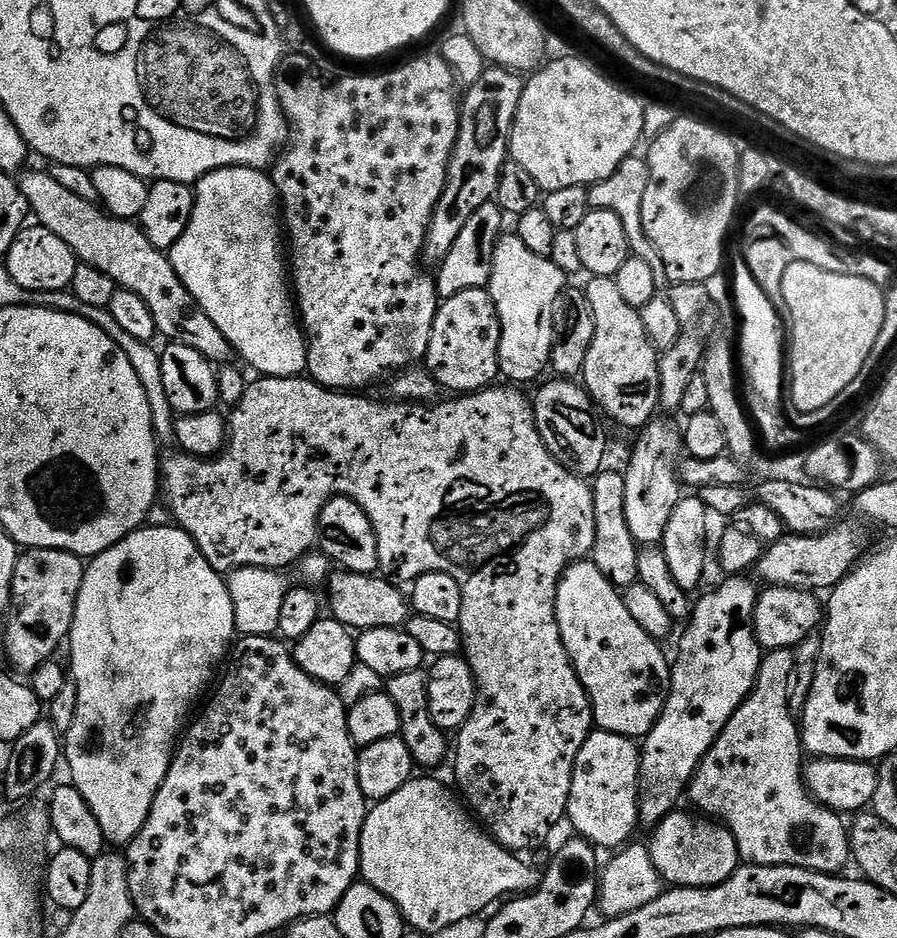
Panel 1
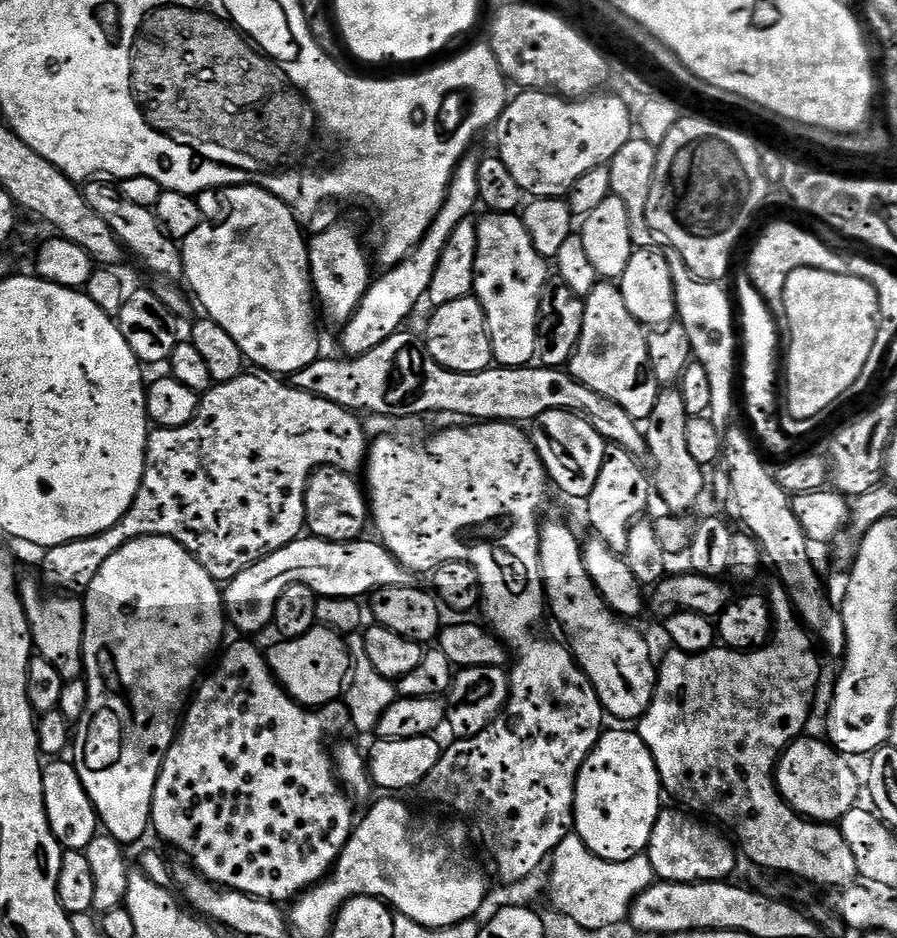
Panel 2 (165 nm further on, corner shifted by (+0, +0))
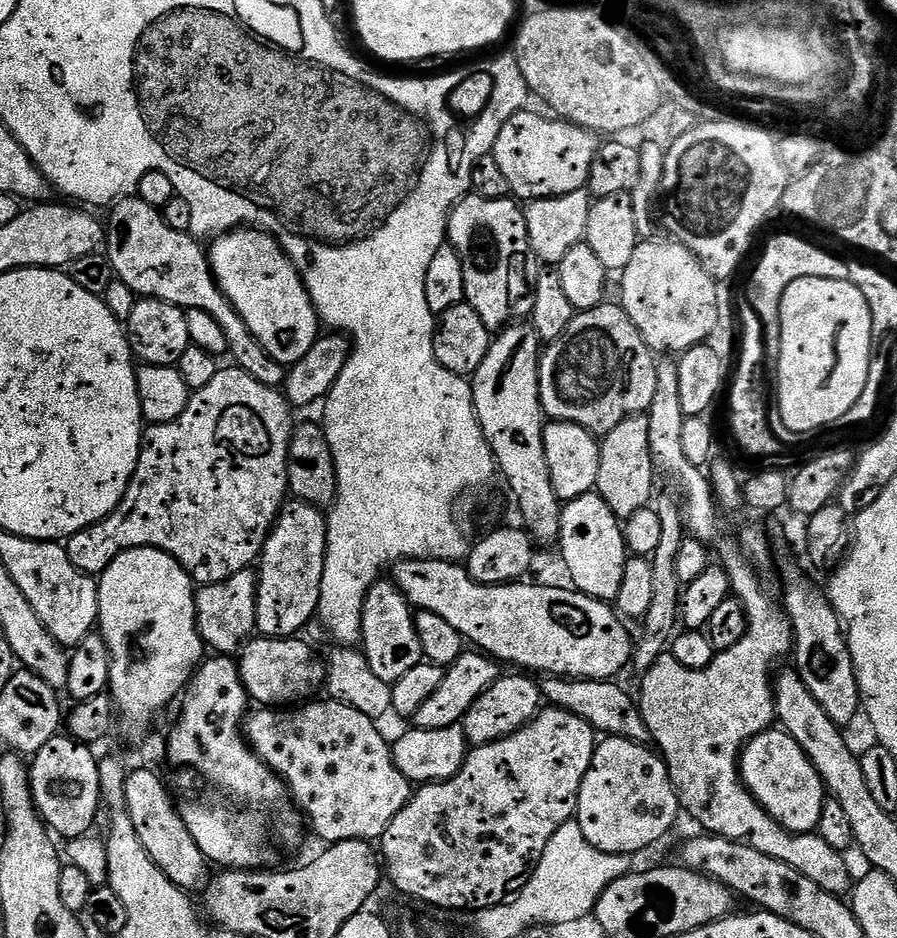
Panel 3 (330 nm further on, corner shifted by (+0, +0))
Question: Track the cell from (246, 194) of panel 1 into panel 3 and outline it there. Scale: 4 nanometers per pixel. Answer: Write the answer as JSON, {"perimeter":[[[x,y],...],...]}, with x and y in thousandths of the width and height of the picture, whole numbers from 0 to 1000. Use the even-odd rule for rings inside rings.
{"perimeter":[[[269,241],[240,253],[235,260],[236,269],[234,264],[231,275],[236,284],[236,294],[261,326],[261,330],[265,330],[270,343],[274,343],[279,356],[288,360],[292,373],[297,373],[301,382],[318,390],[331,388],[337,382],[341,382],[346,369],[350,369],[350,365],[358,357],[359,342],[352,335],[352,328],[341,309],[339,297],[330,289],[322,273],[318,271],[311,256],[300,247],[291,247],[289,243]]]}

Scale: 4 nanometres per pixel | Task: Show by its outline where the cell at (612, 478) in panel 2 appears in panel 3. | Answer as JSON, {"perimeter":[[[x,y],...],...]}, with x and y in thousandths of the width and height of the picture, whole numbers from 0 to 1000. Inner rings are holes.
{"perimeter":[[[721,442],[703,443],[689,450],[685,458],[672,462],[668,474],[669,491],[663,523],[676,535],[676,539],[680,539],[688,552],[692,555],[701,554],[703,550],[711,548],[711,544],[724,541],[728,532],[727,515],[734,509],[725,484],[725,454]]]}

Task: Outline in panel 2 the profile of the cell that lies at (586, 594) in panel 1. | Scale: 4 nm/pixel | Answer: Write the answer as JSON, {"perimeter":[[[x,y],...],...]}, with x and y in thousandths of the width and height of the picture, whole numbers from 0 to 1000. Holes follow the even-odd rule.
{"perimeter":[[[615,554],[602,560],[602,614],[606,618],[606,634],[610,647],[620,656],[620,661],[638,674],[635,690],[642,707],[653,719],[653,723],[662,731],[667,740],[669,751],[673,754],[674,760],[687,768],[712,769],[713,764],[725,753],[727,741],[731,735],[732,705],[727,705],[727,691],[718,683],[718,678],[709,670],[703,670],[703,664],[697,663],[688,657],[673,639],[667,633],[658,612],[653,612],[651,599],[651,585],[649,576],[645,576],[631,560],[624,554]]]}

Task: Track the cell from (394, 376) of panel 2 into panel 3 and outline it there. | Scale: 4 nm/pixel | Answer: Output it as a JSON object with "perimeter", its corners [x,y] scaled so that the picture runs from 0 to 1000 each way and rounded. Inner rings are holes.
{"perimeter":[[[152,207],[128,214],[123,225],[120,235],[118,230],[118,272],[125,280],[128,297],[140,301],[153,317],[190,322],[206,330],[230,330],[252,356],[253,378],[259,380],[258,387],[279,399],[279,403],[288,403],[292,412],[311,415],[317,408],[318,389],[292,373],[288,360],[279,356],[265,330],[261,330],[250,310],[242,305],[229,265],[223,265],[224,257],[208,247],[190,245],[182,225],[158,215]]]}

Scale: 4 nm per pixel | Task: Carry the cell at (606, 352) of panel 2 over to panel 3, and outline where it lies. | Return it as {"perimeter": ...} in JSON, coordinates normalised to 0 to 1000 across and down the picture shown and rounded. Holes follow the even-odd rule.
{"perimeter":[[[674,322],[652,333],[643,332],[631,356],[614,364],[602,382],[602,428],[608,445],[643,452],[661,463],[685,458],[689,450],[721,440],[734,412],[732,391],[732,381],[690,323]]]}

